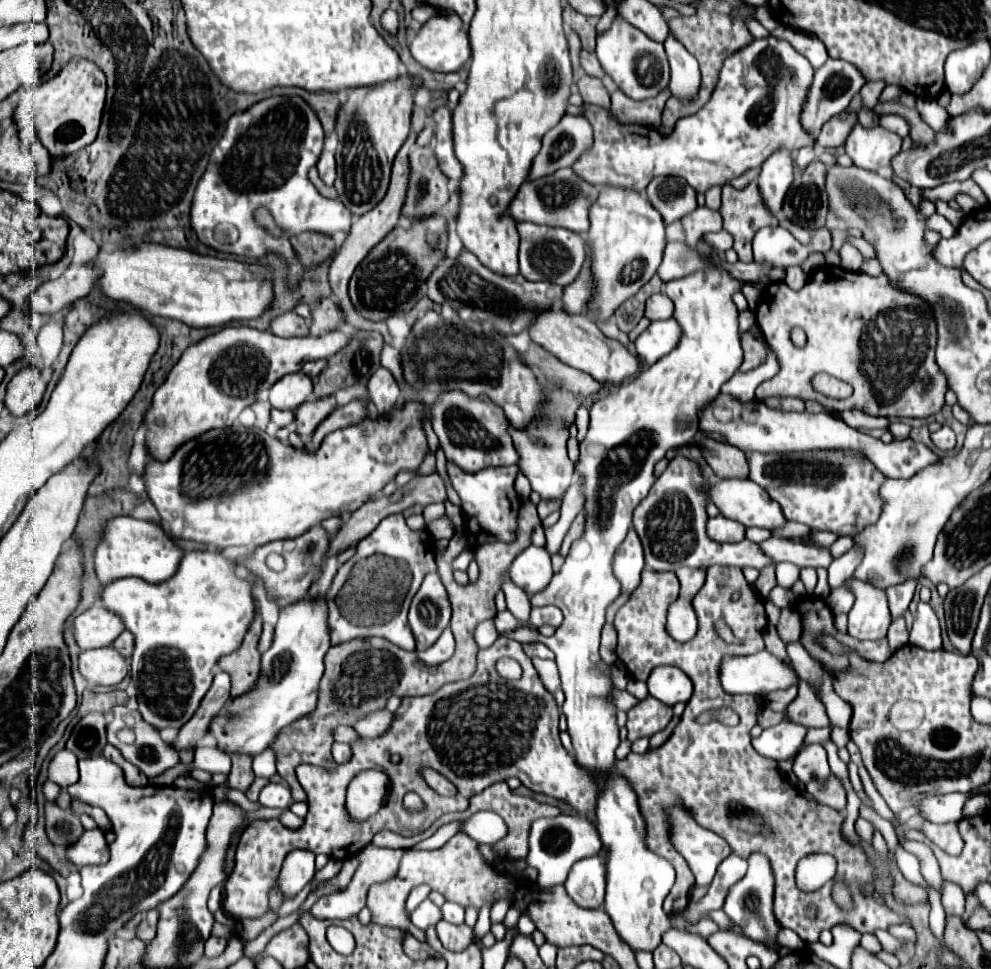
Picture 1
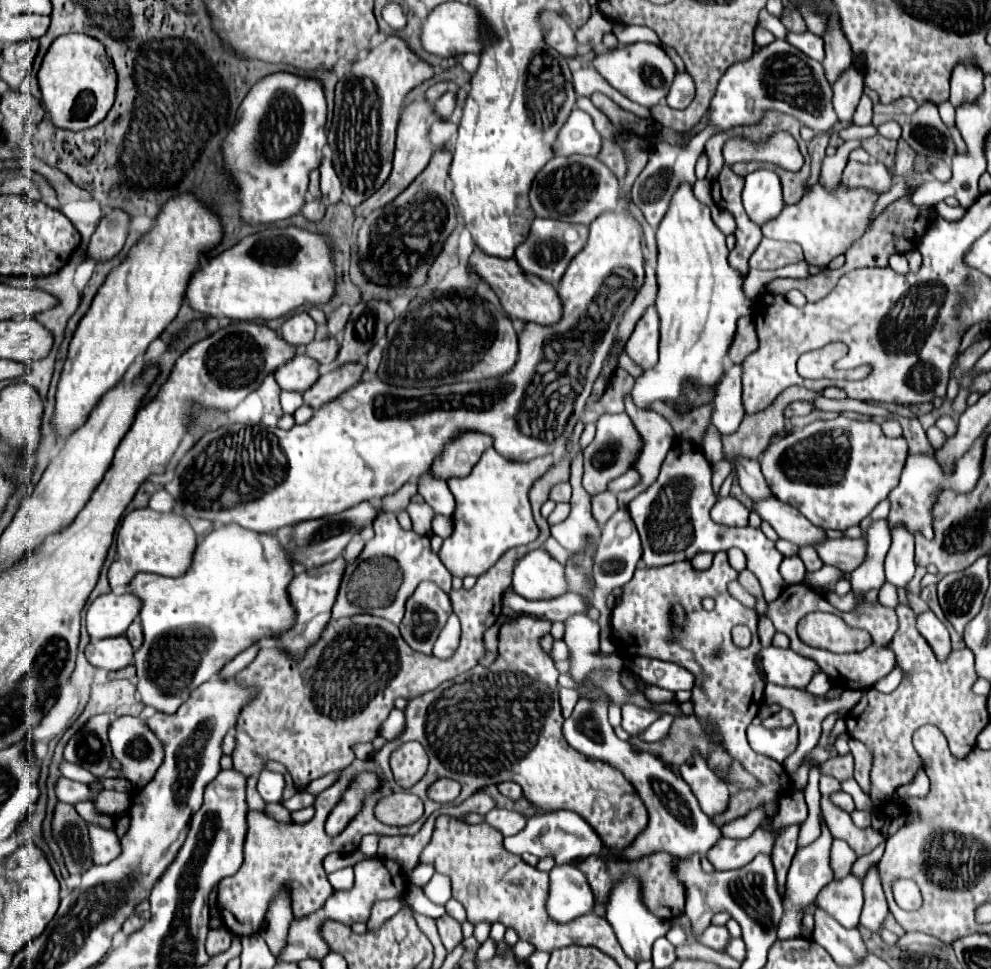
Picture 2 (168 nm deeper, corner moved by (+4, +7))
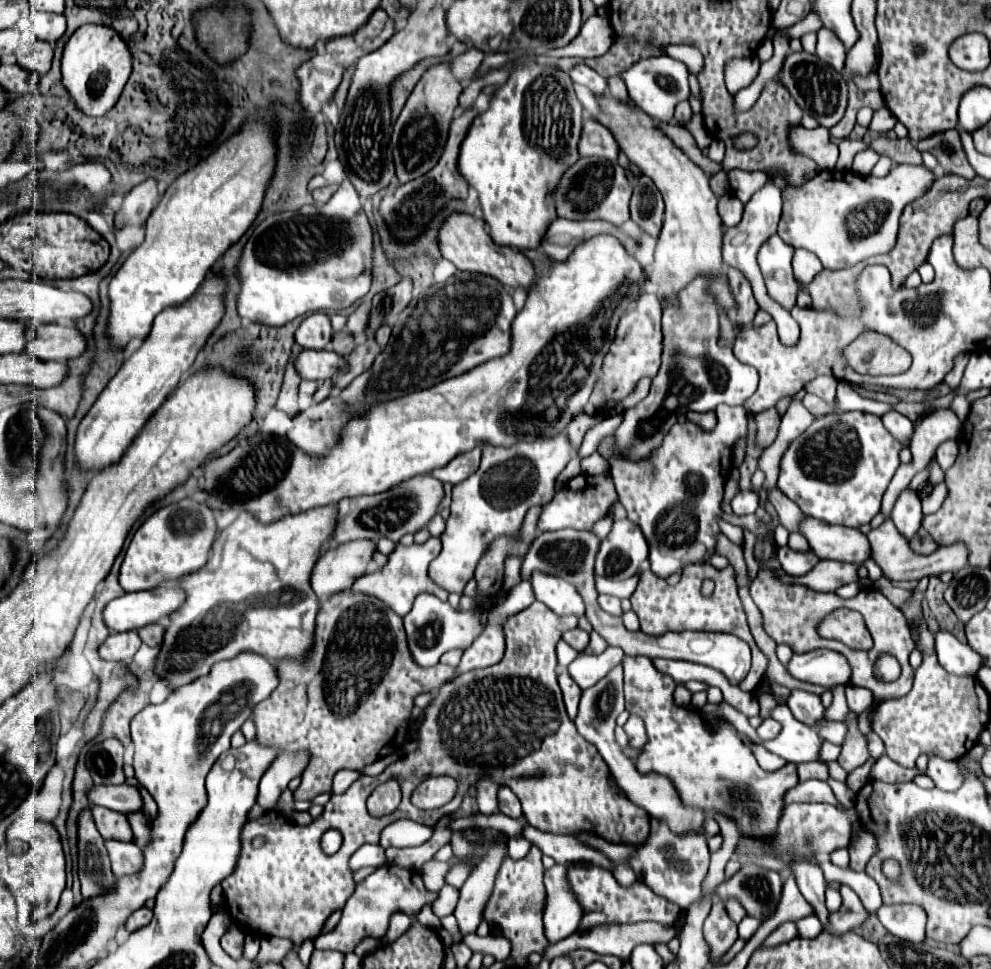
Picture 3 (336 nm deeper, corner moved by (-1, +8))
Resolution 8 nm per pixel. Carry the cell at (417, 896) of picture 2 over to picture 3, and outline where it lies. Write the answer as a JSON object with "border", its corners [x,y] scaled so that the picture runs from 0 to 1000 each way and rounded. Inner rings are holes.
{"border":[[[449,913],[443,920],[443,928],[435,934],[435,938],[437,938],[437,942],[443,947],[455,944],[459,940],[461,928],[463,928],[463,917],[459,917],[455,913]]]}

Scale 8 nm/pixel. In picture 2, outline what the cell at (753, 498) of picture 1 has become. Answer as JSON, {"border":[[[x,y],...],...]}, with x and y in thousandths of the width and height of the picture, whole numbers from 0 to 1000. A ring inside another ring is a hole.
{"border":[[[781,512],[759,518],[761,518],[759,528],[763,528],[771,539],[775,539],[785,549],[785,553],[795,559],[801,559],[805,563],[815,563],[834,555],[829,545],[819,543],[803,524],[787,518]]]}

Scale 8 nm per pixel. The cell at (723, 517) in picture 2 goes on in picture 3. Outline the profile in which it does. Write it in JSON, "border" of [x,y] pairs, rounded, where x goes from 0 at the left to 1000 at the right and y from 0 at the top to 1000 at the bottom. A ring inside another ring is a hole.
{"border":[[[746,507],[740,517],[738,517],[738,523],[744,531],[756,531],[756,529],[762,529],[764,523],[766,523],[766,511],[762,507]]]}

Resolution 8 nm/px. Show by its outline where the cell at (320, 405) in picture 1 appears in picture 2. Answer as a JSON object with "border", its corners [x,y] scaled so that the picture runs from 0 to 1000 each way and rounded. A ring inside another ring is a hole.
{"border":[[[347,376],[347,378],[339,380],[339,382],[323,388],[321,394],[313,402],[309,402],[305,407],[307,417],[311,417],[315,423],[325,421],[327,417],[337,413],[345,405],[353,402],[357,396],[361,396],[365,386],[367,386],[365,376]]]}

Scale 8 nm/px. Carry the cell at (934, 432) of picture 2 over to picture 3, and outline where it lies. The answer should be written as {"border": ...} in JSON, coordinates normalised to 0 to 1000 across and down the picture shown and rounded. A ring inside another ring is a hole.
{"border":[[[954,455],[954,457],[950,457],[946,461],[946,465],[943,465],[943,474],[950,480],[950,484],[956,486],[964,478],[964,474],[966,474],[966,455]]]}

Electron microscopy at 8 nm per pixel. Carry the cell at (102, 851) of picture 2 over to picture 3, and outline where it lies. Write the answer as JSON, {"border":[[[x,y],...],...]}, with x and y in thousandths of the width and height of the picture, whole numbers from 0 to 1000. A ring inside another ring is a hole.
{"border":[[[108,868],[108,878],[112,884],[116,905],[136,903],[136,899],[144,893],[144,878],[136,870]]]}

